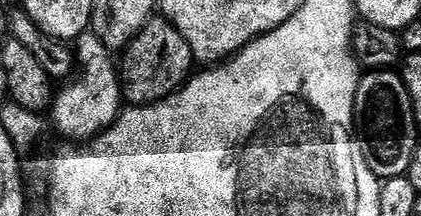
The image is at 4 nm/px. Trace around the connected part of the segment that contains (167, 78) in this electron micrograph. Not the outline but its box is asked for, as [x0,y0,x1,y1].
[120,16,195,107]

